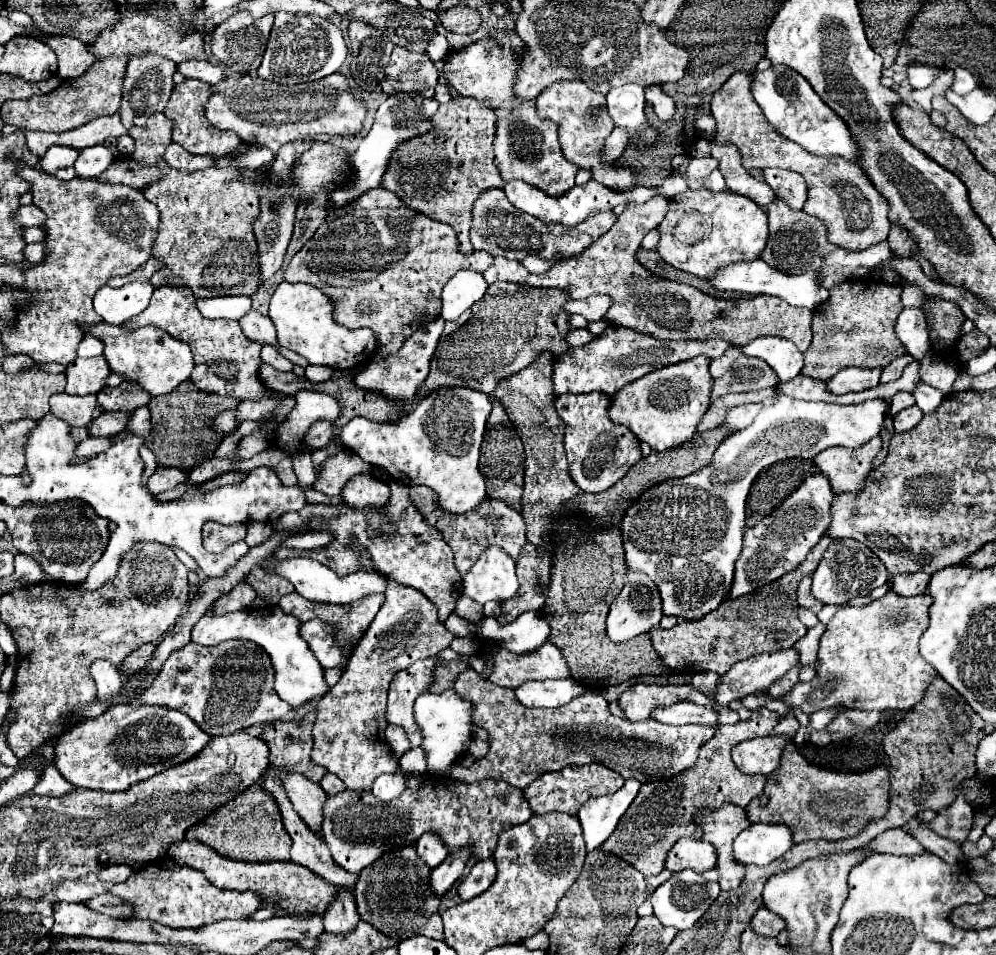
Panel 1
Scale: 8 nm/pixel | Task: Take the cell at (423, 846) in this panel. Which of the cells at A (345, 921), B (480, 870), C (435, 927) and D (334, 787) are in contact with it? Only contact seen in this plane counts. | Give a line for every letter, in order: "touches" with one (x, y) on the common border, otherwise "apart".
A: apart
B: apart
C: apart
D: apart

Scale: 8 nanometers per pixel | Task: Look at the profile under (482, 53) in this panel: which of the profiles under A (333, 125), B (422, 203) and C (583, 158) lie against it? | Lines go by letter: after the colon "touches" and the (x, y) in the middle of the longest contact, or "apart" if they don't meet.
A: apart
B: touches (494, 133)
C: touches (557, 135)

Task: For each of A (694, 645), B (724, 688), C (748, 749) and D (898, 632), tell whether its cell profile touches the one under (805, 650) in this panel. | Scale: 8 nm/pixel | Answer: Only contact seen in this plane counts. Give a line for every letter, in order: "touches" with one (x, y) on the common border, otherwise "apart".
A: touches (801, 638)
B: touches (798, 654)
C: apart
D: touches (817, 653)

